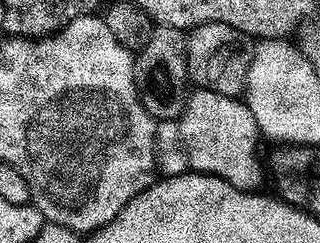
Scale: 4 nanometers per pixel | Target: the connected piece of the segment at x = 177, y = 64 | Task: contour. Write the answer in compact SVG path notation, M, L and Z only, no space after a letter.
M155 26L148 45L137 52L134 61L134 80L138 96L146 112L156 121L174 121L181 116L188 98L188 57L186 56L186 35L181 27Z

